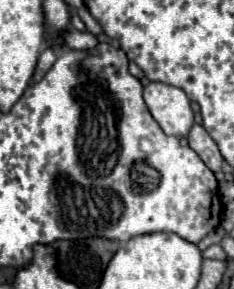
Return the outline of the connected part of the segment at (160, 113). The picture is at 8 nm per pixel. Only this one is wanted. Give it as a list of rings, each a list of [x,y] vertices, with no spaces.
[[[150,82],[148,86],[144,86],[144,102],[160,128],[170,136],[182,138],[194,124],[190,100],[176,86],[164,82]]]

